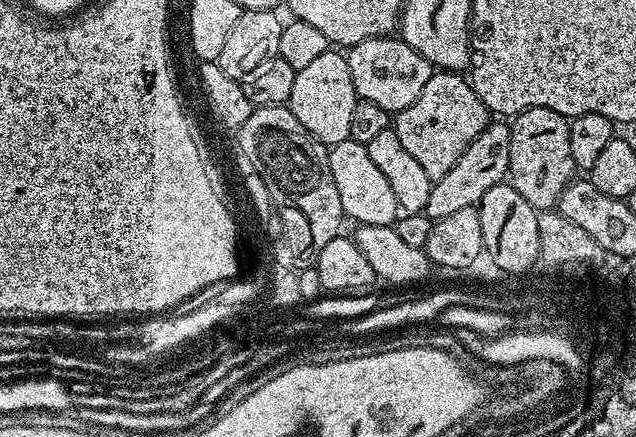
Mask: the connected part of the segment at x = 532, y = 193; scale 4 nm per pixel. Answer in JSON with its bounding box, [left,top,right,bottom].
[508,107,577,211]

